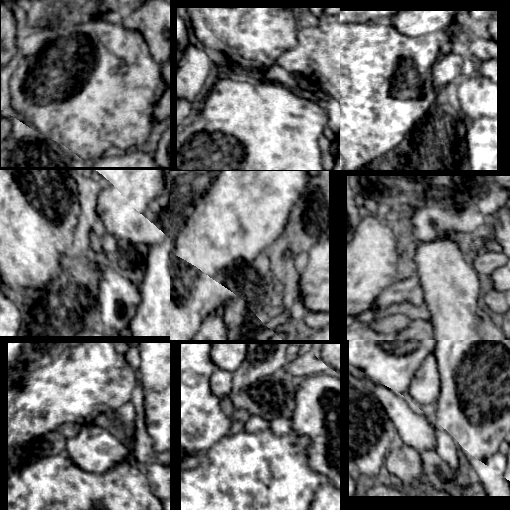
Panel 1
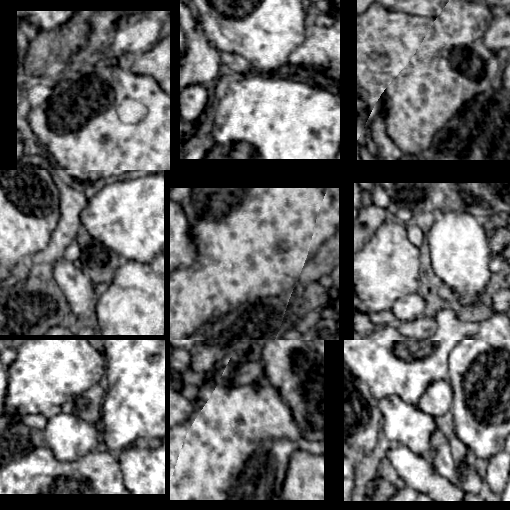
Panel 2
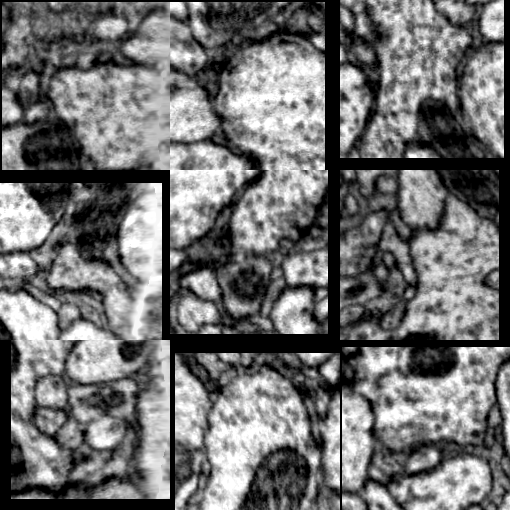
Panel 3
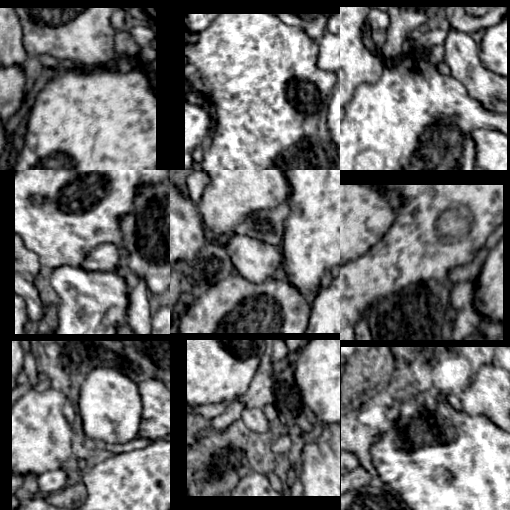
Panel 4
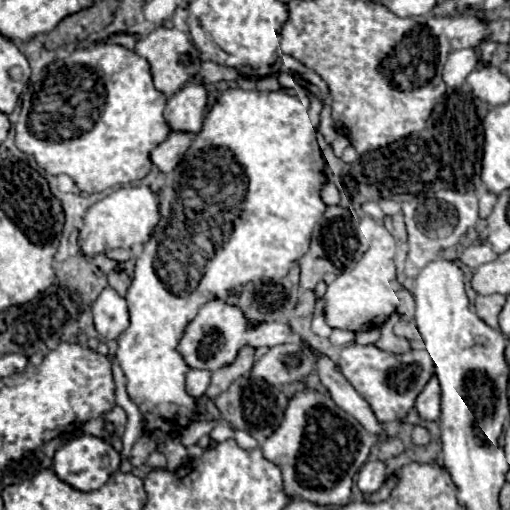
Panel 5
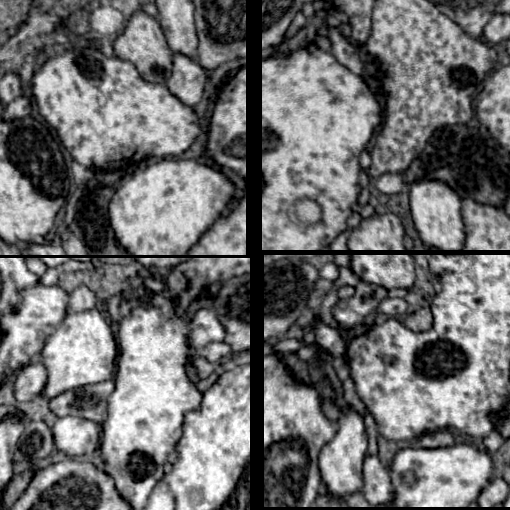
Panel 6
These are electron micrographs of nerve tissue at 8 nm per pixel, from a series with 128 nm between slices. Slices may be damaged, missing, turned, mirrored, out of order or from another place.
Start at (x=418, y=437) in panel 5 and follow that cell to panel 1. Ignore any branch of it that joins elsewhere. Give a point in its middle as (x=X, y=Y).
(x=447, y=450)

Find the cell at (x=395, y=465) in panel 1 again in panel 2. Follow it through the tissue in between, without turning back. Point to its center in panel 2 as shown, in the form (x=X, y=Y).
(x=418, y=473)

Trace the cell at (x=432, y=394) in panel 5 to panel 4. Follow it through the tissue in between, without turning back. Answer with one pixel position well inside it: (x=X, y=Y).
(x=105, y=258)

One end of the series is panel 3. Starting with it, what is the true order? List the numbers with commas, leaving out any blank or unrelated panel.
3, 6, 4, 2, 1, 5

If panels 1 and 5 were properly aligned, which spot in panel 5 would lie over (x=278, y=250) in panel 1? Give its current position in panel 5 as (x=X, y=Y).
(x=307, y=270)

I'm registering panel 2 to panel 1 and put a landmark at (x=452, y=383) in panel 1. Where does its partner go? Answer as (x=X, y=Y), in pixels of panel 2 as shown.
(x=461, y=387)

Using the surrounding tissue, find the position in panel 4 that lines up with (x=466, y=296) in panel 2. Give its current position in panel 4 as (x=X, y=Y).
(x=118, y=463)

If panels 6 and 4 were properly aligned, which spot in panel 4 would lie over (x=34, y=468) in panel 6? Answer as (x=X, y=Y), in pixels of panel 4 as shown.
(x=221, y=290)

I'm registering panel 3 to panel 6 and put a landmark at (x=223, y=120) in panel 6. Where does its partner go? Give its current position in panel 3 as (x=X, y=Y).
(x=223, y=105)

